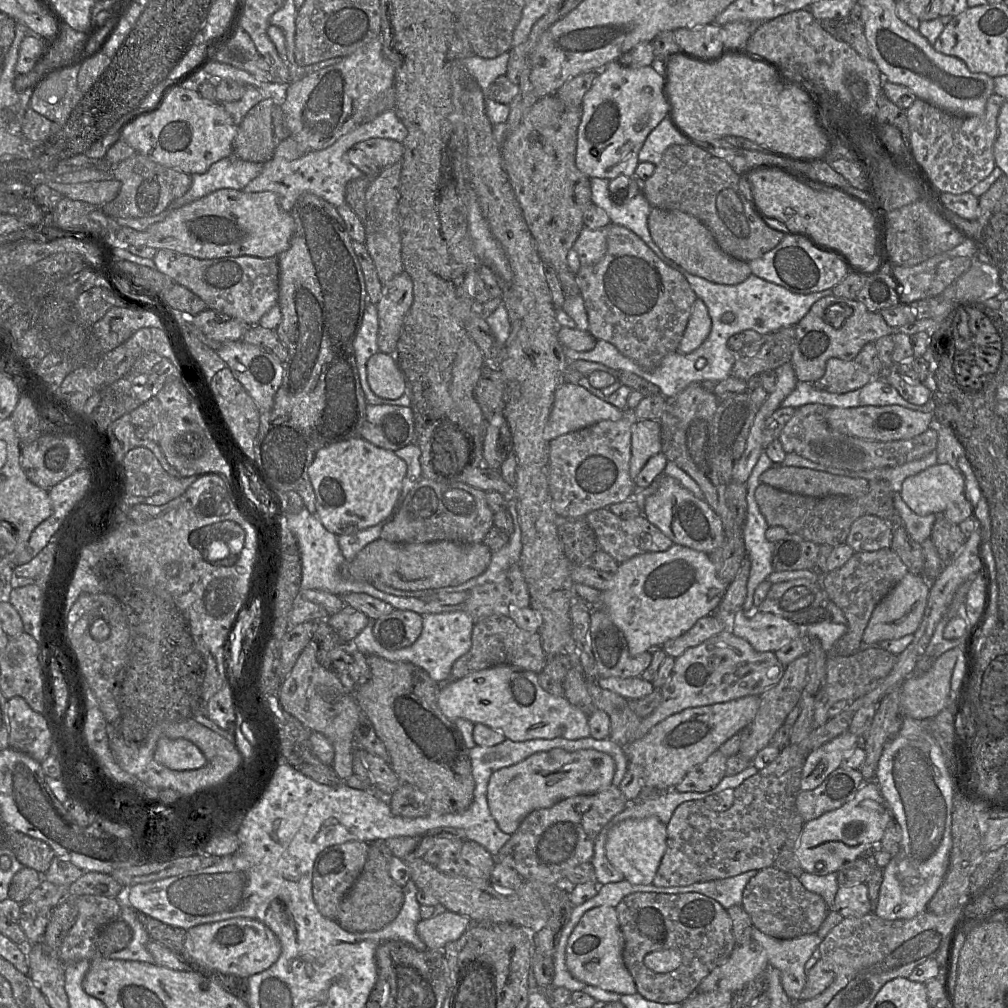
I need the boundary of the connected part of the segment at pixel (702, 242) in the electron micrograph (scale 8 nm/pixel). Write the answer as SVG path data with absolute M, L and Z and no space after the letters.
M652 207L647 224L653 241L662 252L693 275L714 283L736 285L752 274L749 261L724 253L708 228L688 213Z

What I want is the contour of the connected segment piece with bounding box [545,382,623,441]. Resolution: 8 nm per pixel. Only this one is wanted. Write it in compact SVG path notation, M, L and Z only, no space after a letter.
M566 382L555 392L553 407L545 426L545 438L551 441L601 421L617 421L622 415L623 410L600 400L578 384Z

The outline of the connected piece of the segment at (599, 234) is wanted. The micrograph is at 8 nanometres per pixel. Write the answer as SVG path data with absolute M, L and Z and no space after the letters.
M584 226L573 247L581 266L598 263L607 251L608 227L591 230Z

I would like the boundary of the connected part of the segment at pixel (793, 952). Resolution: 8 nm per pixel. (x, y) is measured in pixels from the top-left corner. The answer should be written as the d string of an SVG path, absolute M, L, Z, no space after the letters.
M751 927L751 937L765 950L770 966L781 973L782 987L792 1001L799 1001L806 983L805 964L818 952L822 939L808 934L793 939L772 938L756 927Z

